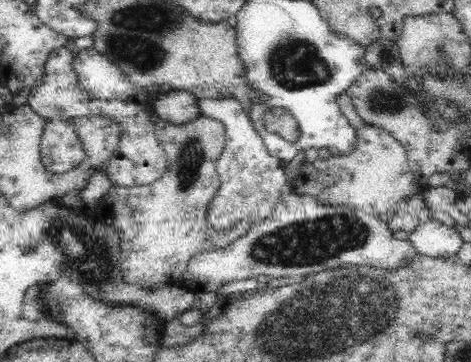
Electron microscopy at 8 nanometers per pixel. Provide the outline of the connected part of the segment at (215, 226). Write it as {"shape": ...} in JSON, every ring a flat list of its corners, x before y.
{"shape":[[219,97,213,100,198,100,200,114,224,124,226,143,216,164,220,177,220,186,209,200,205,221,213,230,228,232,242,221,249,223,249,228,258,221,265,220,274,211,275,203,285,192,286,174,279,159,269,154,262,136,254,129,250,117,234,97]]}

